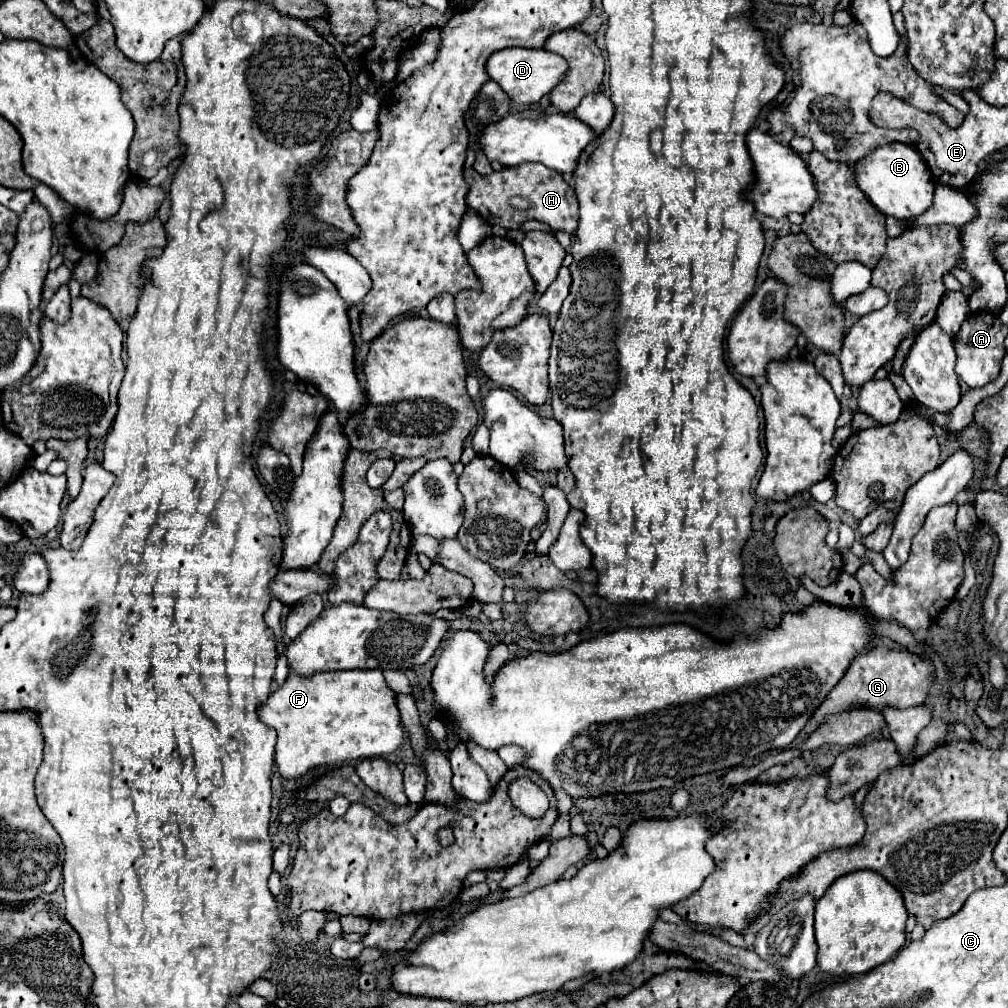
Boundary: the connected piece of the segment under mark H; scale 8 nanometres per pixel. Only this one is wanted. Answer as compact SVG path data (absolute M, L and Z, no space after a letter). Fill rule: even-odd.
M520 164L520 166L512 166L512 168L502 168L500 172L492 172L490 176L484 176L484 178L478 176L472 168L468 168L468 170L464 170L464 180L466 180L466 184L470 186L468 196L466 196L468 206L474 208L488 224L500 224L500 226L504 226L504 228L518 228L524 220L540 220L540 222L548 224L554 232L564 230L564 232L570 234L570 236L572 236L572 234L576 232L576 228L578 228L579 204L576 199L576 194L574 194L574 188L570 188L570 184L562 178L560 172L550 170L550 168L542 166L542 164ZM516 196L524 198L524 200L530 204L530 208L528 208L528 210L516 210L516 208L510 204L510 200L516 198Z

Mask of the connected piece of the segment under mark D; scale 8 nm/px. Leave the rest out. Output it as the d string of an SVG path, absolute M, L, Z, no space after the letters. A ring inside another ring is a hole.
M530 48L498 50L490 56L486 68L488 68L488 76L496 80L514 102L520 102L520 104L538 102L544 94L550 94L552 88L558 86L568 72L566 60L554 52L546 52L544 48L540 50L530 50Z

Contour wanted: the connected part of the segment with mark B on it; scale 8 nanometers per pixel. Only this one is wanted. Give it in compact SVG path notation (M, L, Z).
M894 142L888 146L880 146L868 156L860 158L854 164L854 168L860 190L886 216L894 216L898 220L910 220L912 216L924 214L934 202L934 182L928 172L928 166L918 154L918 150L908 144Z

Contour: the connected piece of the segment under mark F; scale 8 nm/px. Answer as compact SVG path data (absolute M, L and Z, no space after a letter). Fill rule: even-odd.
M334 670L312 676L290 672L286 682L258 708L258 716L278 732L276 764L282 778L300 780L320 766L342 766L344 762L352 764L362 758L394 752L404 738L394 694L396 692L386 686L382 670Z

